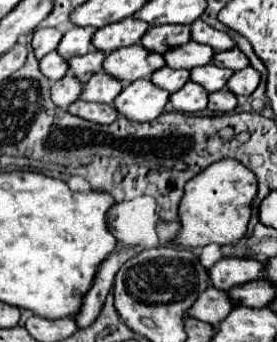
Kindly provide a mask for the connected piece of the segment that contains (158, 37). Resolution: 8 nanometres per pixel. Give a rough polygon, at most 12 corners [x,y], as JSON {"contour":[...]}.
{"contour":[[157,25],[143,47],[165,53],[191,41],[189,25]]}

